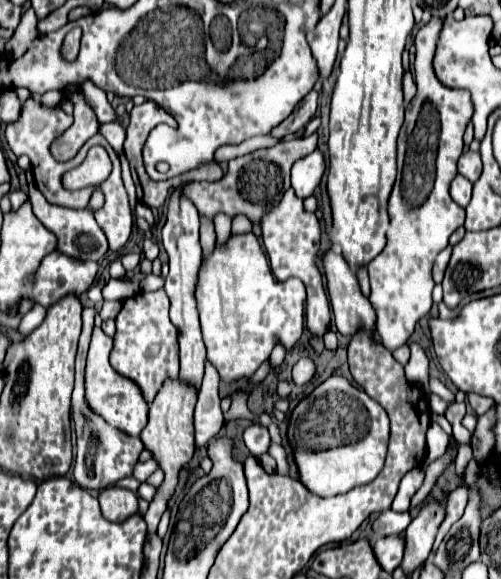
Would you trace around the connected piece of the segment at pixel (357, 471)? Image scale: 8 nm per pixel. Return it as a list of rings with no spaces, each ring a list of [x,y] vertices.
[[[329,376],[323,384],[319,384],[311,394],[307,394],[289,416],[291,426],[295,426],[295,438],[289,442],[293,450],[293,460],[297,464],[299,482],[317,496],[337,496],[345,494],[351,488],[363,486],[379,474],[379,470],[385,464],[387,456],[387,444],[389,444],[389,418],[375,400],[371,400],[363,390],[355,388],[347,378],[343,376]]]

